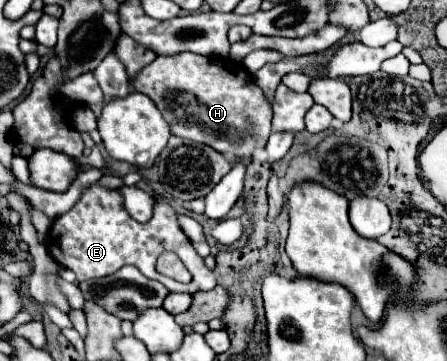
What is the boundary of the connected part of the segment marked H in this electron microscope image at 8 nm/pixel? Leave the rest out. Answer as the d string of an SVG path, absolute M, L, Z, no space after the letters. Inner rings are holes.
M191 51L177 53L173 57L157 57L153 63L143 67L141 73L137 73L137 77L133 79L133 87L135 91L145 93L149 99L153 99L153 103L157 105L157 109L163 113L165 121L169 123L173 135L211 145L213 149L229 157L237 157L237 159L251 157L253 149L263 147L269 137L271 115L273 115L271 105L265 101L263 91L255 85L253 75L243 65L239 67L231 59L219 61L217 57L205 57ZM247 121L251 121L255 127L253 135L249 133Z

